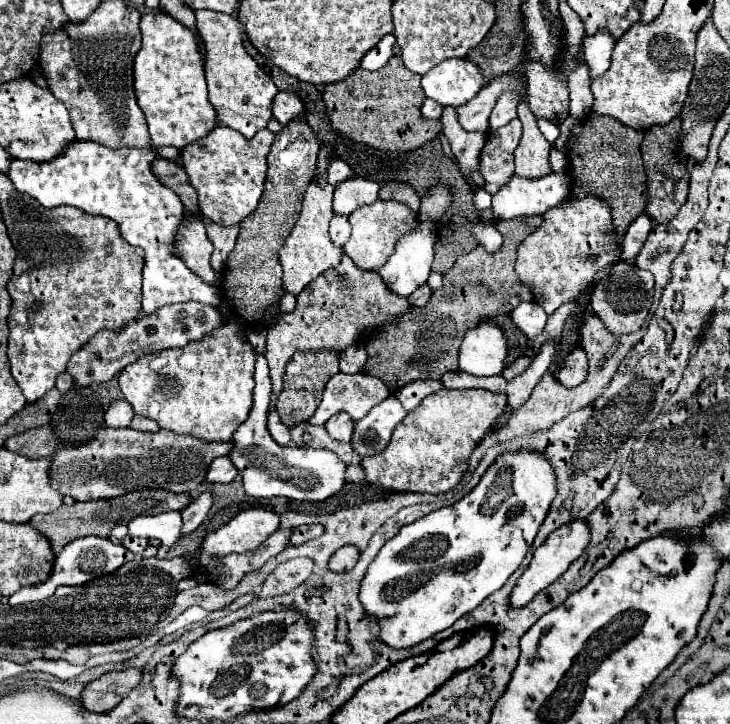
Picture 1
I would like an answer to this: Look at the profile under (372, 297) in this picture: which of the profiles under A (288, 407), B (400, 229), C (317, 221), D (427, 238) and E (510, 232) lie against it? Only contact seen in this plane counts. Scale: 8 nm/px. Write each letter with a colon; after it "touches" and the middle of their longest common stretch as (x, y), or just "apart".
A: touches (290, 359)
B: touches (356, 264)
C: touches (320, 274)
D: touches (388, 285)
E: touches (386, 324)

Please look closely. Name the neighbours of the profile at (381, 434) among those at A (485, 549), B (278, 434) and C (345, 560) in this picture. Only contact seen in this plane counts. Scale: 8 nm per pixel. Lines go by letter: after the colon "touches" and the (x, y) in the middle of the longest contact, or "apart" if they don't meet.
A: apart
B: apart
C: apart

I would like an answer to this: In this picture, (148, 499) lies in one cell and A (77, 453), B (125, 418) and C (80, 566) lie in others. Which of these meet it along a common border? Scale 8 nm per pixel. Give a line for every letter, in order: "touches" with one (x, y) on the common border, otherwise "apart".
A: touches (133, 491)
B: apart
C: touches (82, 537)

